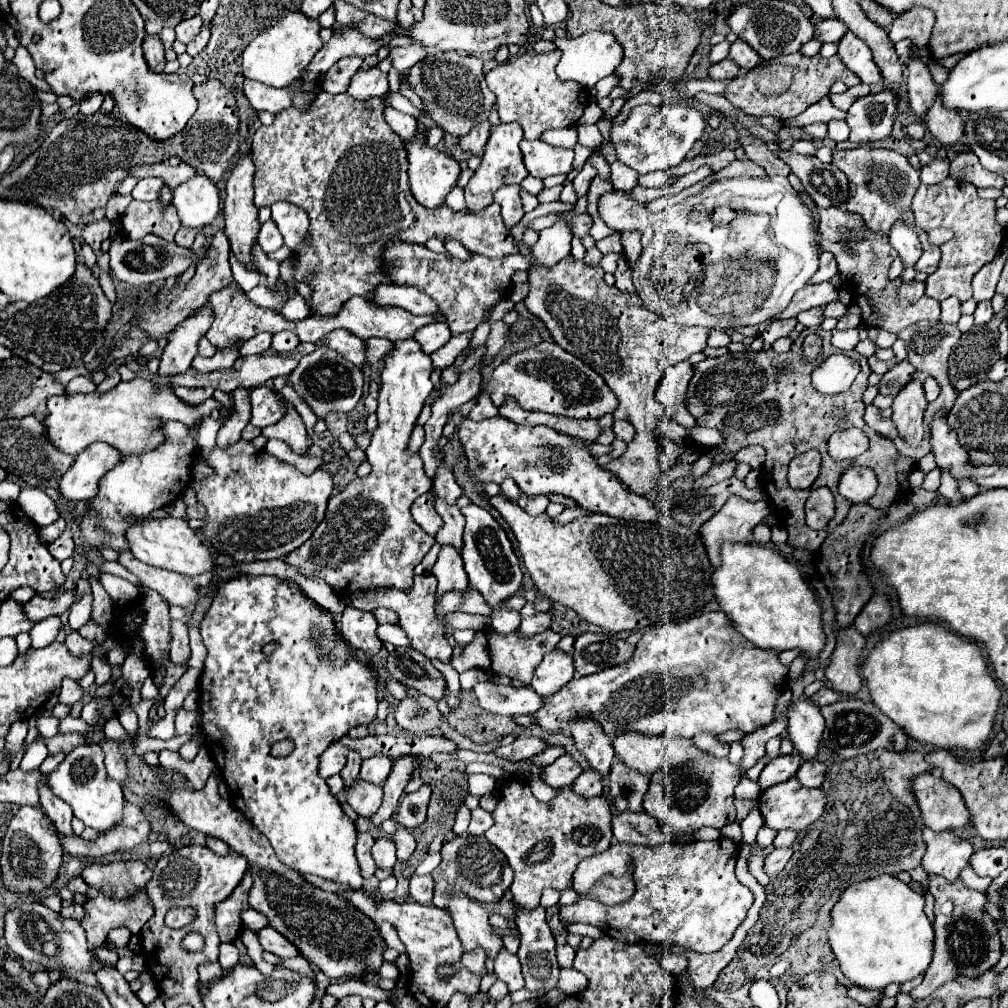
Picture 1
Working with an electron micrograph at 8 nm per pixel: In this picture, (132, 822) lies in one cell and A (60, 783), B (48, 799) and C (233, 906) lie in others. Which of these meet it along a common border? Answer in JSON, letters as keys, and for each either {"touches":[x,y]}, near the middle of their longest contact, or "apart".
{"A":{"touches":[118,822]},"B":{"touches":[66,836]},"C":"apart"}

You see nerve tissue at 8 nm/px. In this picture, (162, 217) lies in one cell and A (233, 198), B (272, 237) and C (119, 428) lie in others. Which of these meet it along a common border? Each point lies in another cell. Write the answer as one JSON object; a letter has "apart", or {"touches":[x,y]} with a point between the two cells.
{"A":"apart","B":"apart","C":"apart"}

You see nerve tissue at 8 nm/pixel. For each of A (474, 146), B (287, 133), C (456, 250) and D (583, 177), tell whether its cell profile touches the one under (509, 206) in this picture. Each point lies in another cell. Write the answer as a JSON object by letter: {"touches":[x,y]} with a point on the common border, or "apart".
{"A":"apart","B":{"touches":[500,214]},"C":"apart","D":"apart"}

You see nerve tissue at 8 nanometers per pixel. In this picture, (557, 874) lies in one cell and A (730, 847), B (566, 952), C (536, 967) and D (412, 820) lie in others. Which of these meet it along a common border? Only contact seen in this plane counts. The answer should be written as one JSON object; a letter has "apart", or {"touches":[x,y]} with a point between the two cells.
{"A":{"touches":[587,857]},"B":"apart","C":{"touches":[527,908]},"D":"apart"}

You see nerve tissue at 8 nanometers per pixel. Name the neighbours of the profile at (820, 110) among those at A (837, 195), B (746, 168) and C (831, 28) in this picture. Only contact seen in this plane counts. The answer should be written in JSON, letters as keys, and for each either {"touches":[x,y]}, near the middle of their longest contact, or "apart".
{"A":"apart","B":"apart","C":"apart"}

